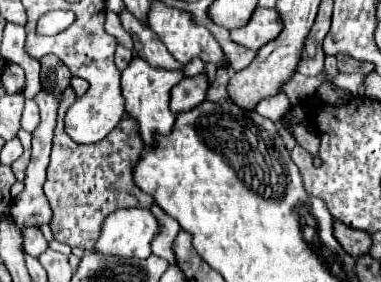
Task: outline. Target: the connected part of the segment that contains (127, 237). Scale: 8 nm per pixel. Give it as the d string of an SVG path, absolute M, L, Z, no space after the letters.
M118 209L104 221L96 251L104 255L124 255L146 259L150 243L158 235L160 223L150 209Z

